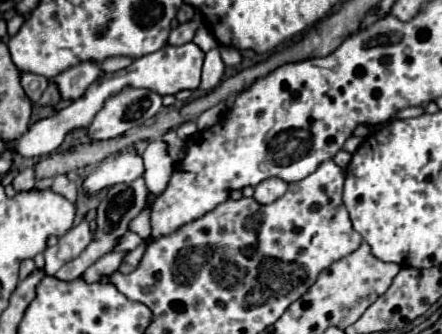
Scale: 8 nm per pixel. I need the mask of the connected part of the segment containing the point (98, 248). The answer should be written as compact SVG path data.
M135 179L135 181L131 181L131 183L113 185L113 187L109 189L109 193L105 195L105 199L103 199L103 201L99 203L99 207L97 207L97 217L95 217L97 229L95 229L93 241L87 245L87 249L85 249L79 257L75 257L73 261L65 263L65 265L55 273L55 277L57 277L57 279L63 279L63 281L77 279L77 277L81 277L81 275L85 273L85 269L91 267L97 259L101 259L103 255L107 255L109 251L113 251L115 245L119 243L119 239L129 231L131 219L137 217L137 215L145 209L145 205L147 205L147 195L149 195L149 191L147 191L143 179Z

